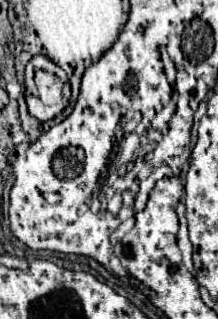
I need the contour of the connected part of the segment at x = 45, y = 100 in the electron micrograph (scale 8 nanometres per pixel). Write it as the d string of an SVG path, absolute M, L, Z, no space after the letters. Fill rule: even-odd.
M33 56L25 68L27 108L29 114L35 116L39 122L55 118L67 106L63 82L57 72L63 70L47 56Z

